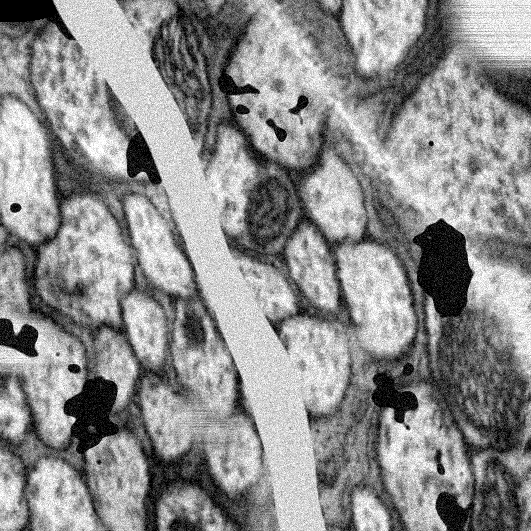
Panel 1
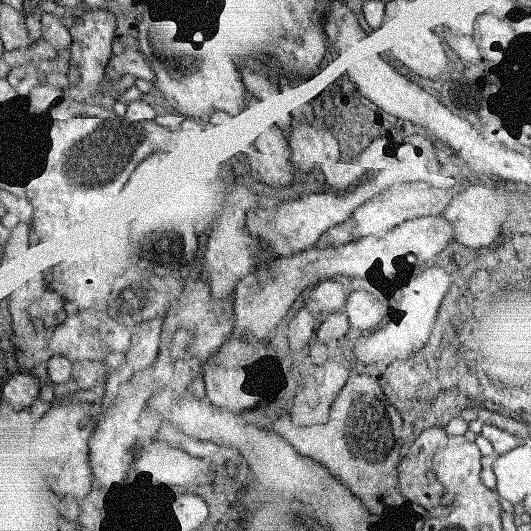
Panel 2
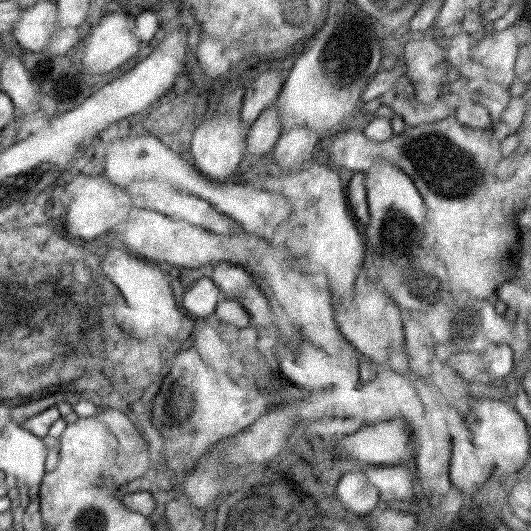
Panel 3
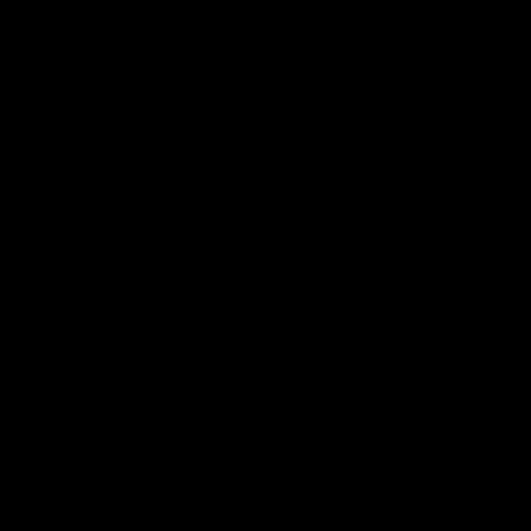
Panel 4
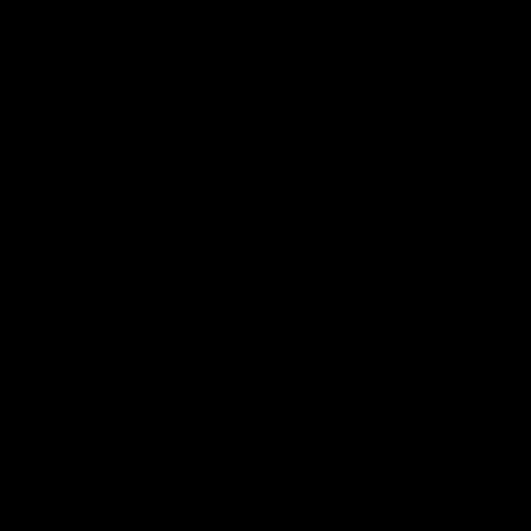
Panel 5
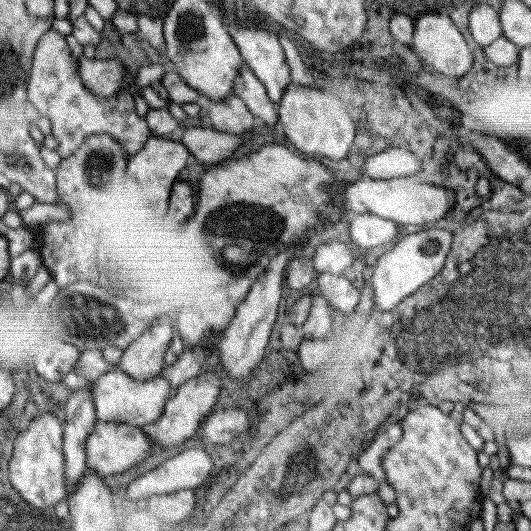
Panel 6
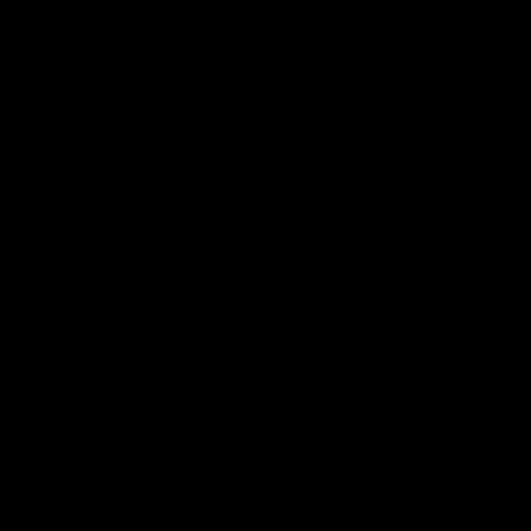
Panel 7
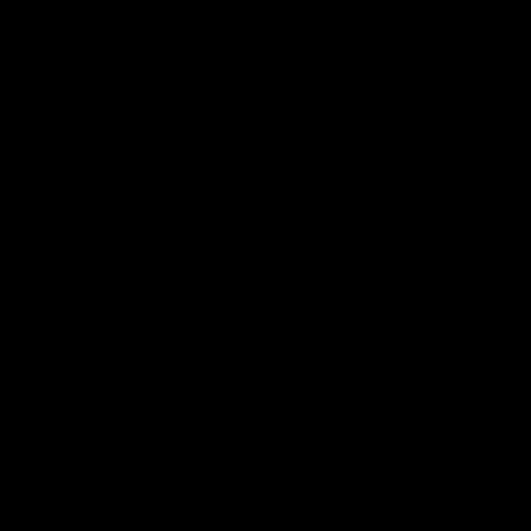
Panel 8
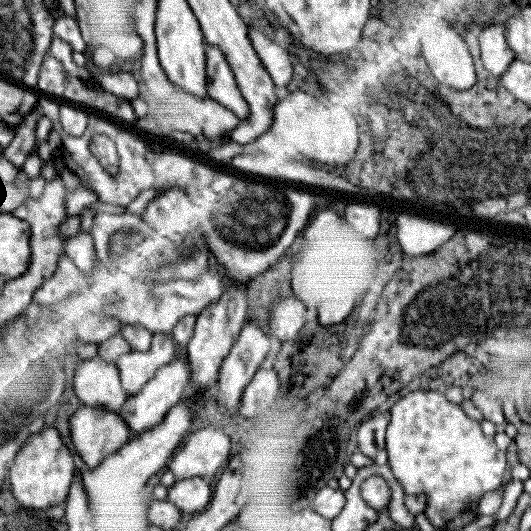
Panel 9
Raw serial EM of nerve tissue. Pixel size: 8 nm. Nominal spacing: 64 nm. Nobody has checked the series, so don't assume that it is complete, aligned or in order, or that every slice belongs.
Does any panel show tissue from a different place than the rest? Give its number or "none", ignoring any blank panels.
1

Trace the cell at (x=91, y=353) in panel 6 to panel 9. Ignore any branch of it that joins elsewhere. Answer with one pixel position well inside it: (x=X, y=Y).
(x=111, y=349)

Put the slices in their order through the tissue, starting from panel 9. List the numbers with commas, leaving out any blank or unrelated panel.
9, 6, 3, 2

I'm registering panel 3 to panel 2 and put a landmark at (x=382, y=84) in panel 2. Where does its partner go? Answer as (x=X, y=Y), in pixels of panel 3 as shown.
(x=148, y=82)

